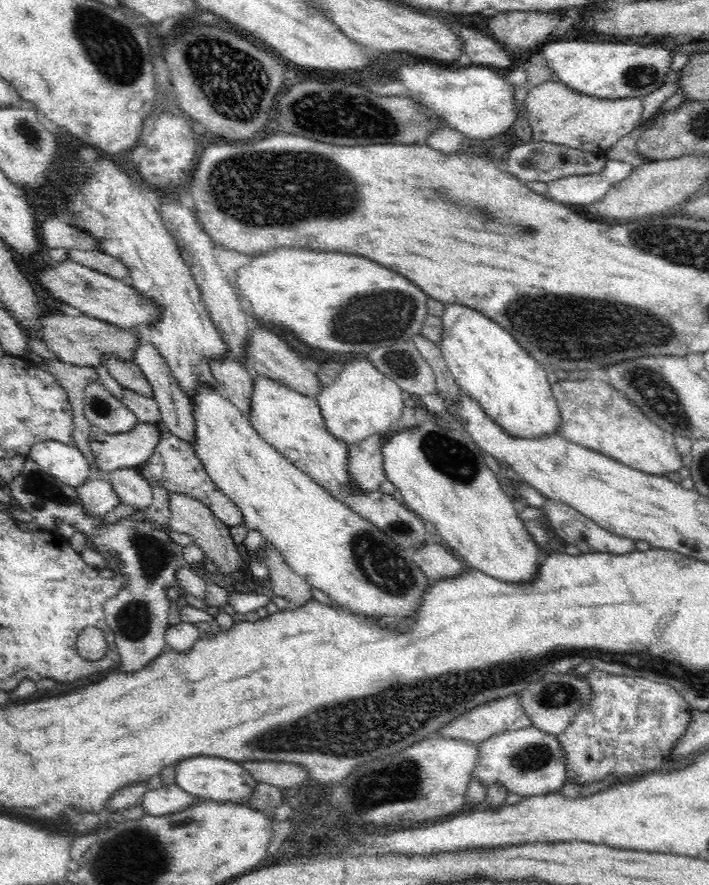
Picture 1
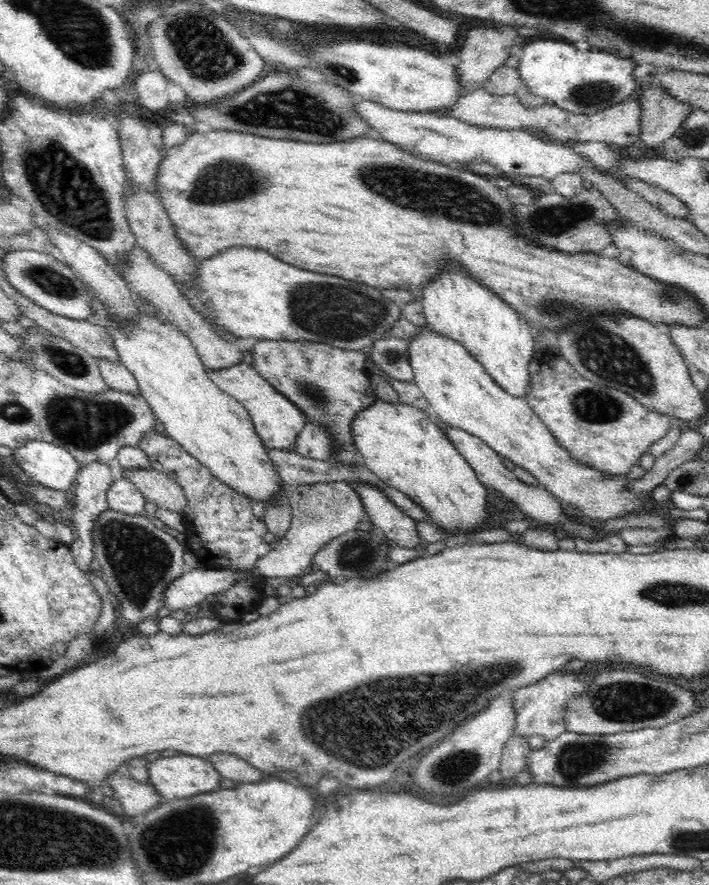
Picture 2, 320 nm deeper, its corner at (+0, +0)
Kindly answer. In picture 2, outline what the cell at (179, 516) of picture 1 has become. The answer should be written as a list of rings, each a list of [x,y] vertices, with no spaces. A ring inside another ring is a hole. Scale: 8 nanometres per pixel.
[[[151,466],[147,469],[125,470],[122,478],[136,485],[147,500],[155,502],[160,508],[182,514],[184,507],[188,504],[183,488],[166,473],[153,469]]]

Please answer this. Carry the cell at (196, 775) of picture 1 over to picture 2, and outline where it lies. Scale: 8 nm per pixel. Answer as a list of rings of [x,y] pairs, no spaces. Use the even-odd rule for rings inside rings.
[[[180,753],[172,757],[160,757],[148,764],[148,782],[161,794],[163,801],[181,799],[210,792],[219,788],[220,773],[204,757]]]

